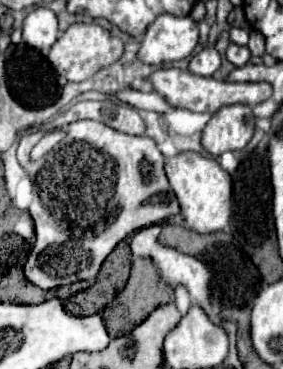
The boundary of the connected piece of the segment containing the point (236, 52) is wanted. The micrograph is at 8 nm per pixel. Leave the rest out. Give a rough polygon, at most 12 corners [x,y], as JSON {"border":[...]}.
{"border":[[230,43],[226,57],[234,67],[250,61],[246,45]]}

